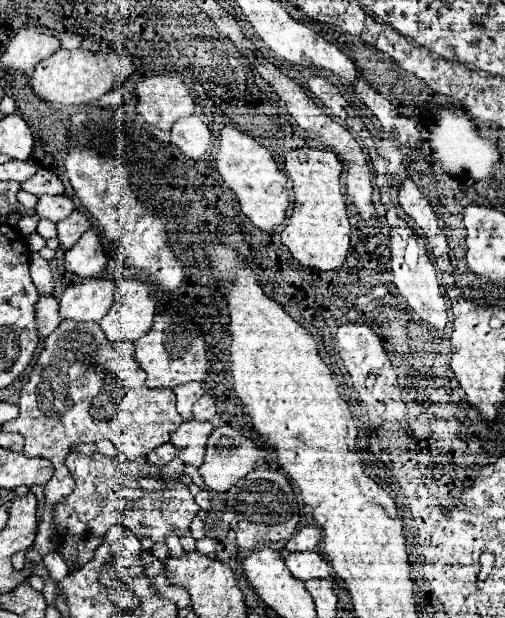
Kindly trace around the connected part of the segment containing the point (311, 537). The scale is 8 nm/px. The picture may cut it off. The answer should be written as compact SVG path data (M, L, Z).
M306 525L302 527L288 543L286 543L286 549L290 553L294 551L312 551L318 547L318 541L320 541L320 529L314 527L314 525Z

